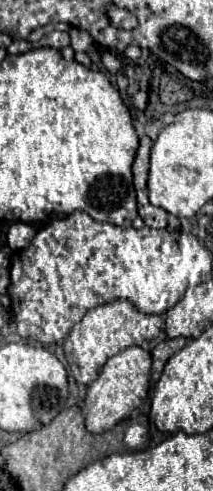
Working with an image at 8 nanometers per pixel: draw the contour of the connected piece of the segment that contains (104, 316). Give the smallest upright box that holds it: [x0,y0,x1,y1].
[63,299,163,385]

